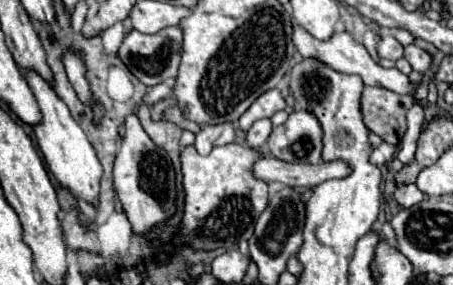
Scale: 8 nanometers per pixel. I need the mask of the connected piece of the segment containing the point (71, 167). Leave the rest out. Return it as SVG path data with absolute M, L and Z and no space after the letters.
M27 71L25 77L27 77L27 83L41 107L41 113L43 113L43 121L35 127L35 135L37 135L37 141L39 141L39 147L43 151L49 171L59 181L59 185L69 189L69 193L75 195L79 201L85 201L89 205L97 205L99 203L99 181L103 175L103 167L93 151L93 145L85 137L79 123L71 117L67 105L51 89L51 85L47 81L43 81L33 71Z

